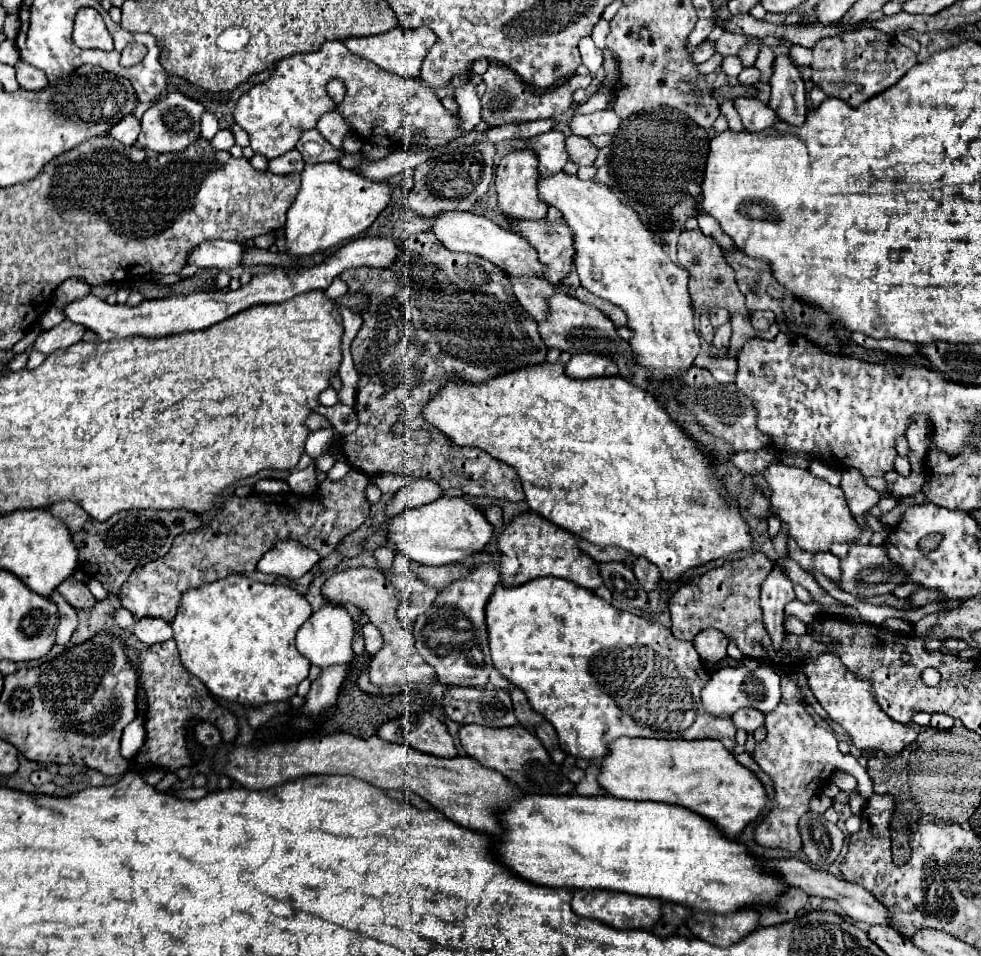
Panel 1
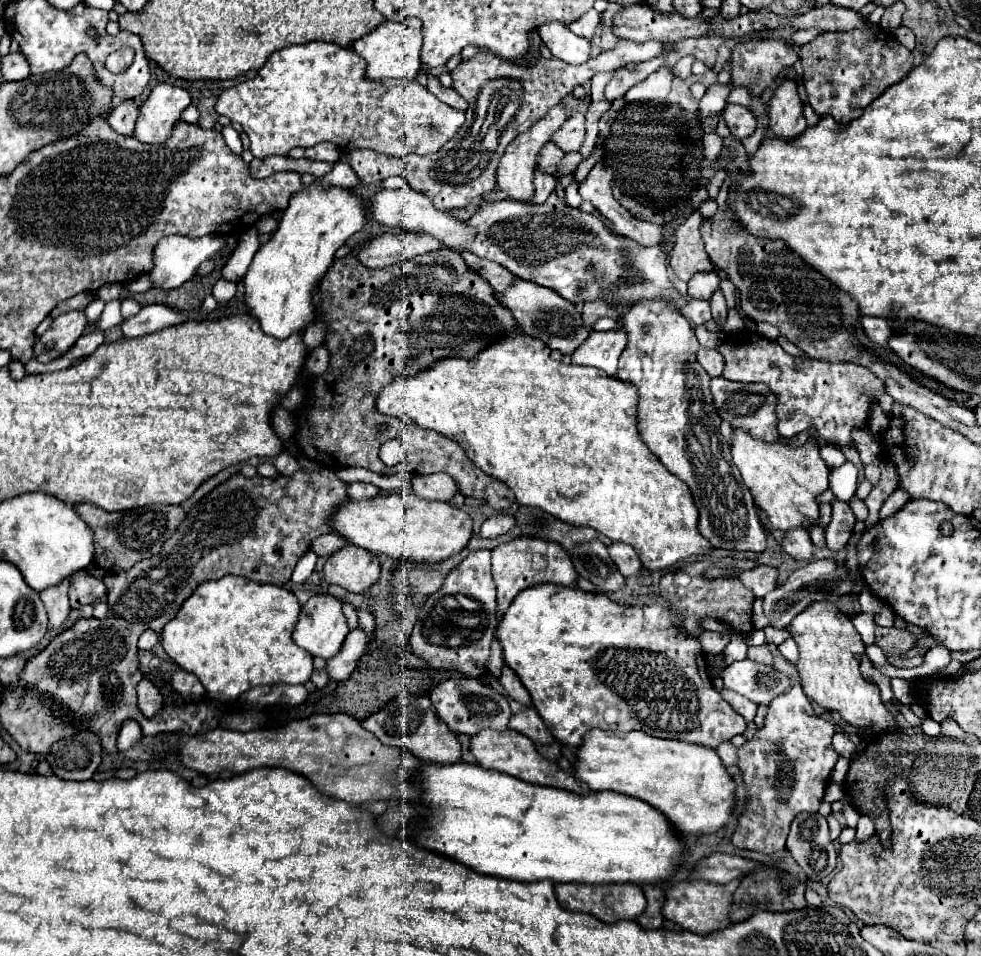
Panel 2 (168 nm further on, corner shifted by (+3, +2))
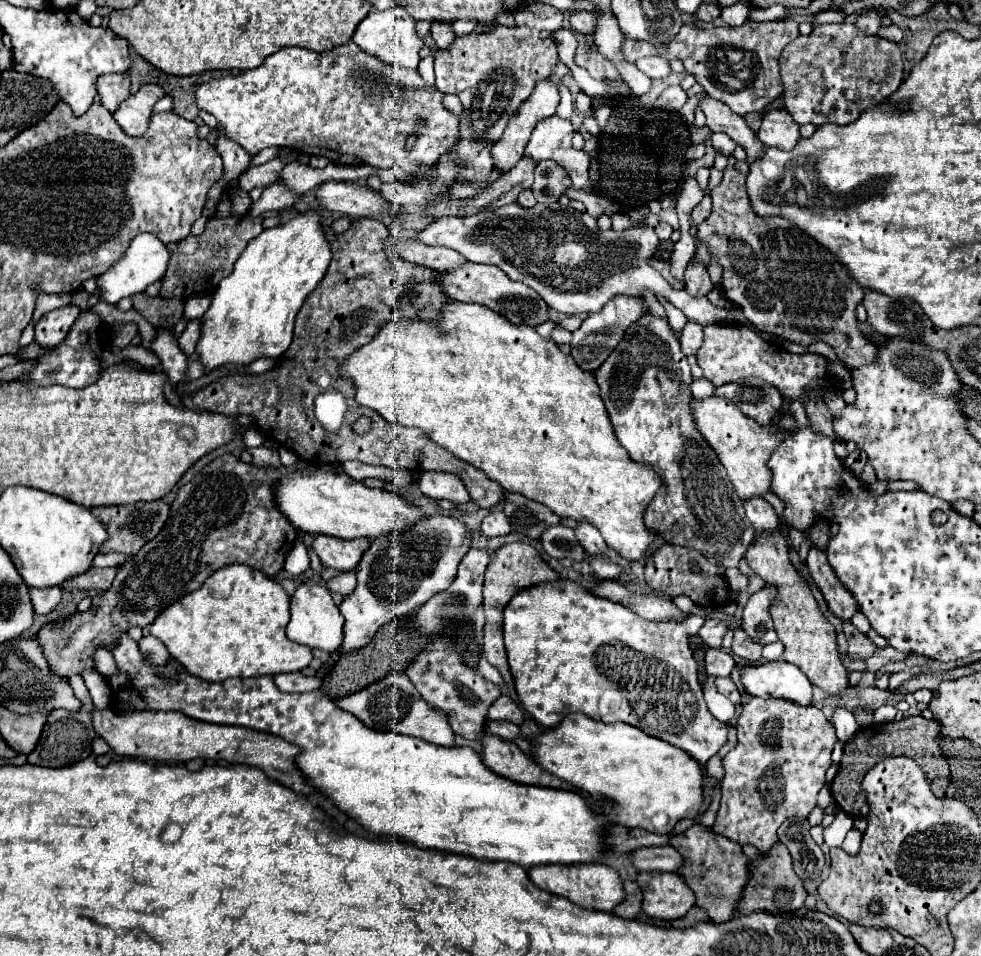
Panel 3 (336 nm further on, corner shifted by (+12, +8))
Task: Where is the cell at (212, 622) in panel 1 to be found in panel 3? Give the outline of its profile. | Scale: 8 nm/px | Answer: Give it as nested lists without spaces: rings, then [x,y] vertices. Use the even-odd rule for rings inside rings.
[[[229,564],[213,572],[207,582],[185,596],[183,600],[165,608],[151,624],[149,632],[159,638],[169,654],[189,672],[207,682],[223,682],[235,676],[273,676],[273,674],[289,674],[299,672],[313,660],[311,648],[299,646],[297,642],[289,640],[285,634],[285,626],[289,624],[289,596],[269,576],[259,570],[253,570],[243,564]]]

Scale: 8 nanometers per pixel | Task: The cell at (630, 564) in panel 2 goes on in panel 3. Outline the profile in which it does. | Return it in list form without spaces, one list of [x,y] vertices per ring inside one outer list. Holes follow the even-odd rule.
[[[583,522],[583,524],[579,524],[579,526],[575,528],[575,534],[577,534],[579,542],[583,544],[583,548],[585,548],[591,556],[605,556],[605,554],[607,554],[609,546],[607,546],[607,542],[603,540],[603,536],[599,534],[599,530],[597,530],[595,526]]]

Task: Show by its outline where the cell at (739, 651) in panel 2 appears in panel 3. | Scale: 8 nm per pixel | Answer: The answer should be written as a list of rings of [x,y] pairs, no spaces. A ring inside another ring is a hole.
[[[707,648],[707,652],[705,652],[705,670],[707,670],[707,674],[729,676],[733,668],[735,668],[735,660],[733,660],[731,652]]]

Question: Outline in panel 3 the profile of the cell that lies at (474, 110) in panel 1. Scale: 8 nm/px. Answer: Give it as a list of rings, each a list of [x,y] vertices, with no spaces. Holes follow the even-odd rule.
[[[427,56],[427,58],[423,58],[421,62],[419,62],[419,74],[421,74],[421,78],[427,82],[427,84],[431,84],[431,86],[435,86],[435,70],[433,70],[433,56]]]

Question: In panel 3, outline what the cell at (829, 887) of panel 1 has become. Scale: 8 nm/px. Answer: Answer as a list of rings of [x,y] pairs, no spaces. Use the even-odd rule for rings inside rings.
[[[673,846],[661,848],[639,848],[633,852],[633,864],[639,870],[659,870],[659,872],[679,872],[685,864],[683,856]]]

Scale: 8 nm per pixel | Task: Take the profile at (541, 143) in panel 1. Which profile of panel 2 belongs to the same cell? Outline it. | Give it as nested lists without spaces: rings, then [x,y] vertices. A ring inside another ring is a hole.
[[[536,172],[534,174],[534,196],[532,196],[532,202],[530,204],[544,204],[546,198],[554,192],[556,188],[556,178],[550,176],[550,174],[542,174],[542,172]]]

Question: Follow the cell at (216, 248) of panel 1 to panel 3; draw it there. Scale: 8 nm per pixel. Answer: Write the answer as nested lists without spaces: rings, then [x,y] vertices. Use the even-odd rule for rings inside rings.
[[[143,232],[139,236],[135,236],[135,240],[131,242],[131,246],[127,248],[125,256],[115,262],[103,276],[97,278],[97,286],[99,286],[99,298],[103,302],[109,302],[109,304],[117,304],[117,300],[125,298],[125,296],[133,296],[137,292],[145,292],[149,284],[161,280],[167,272],[167,266],[169,266],[169,250],[167,246],[155,238],[151,232]]]

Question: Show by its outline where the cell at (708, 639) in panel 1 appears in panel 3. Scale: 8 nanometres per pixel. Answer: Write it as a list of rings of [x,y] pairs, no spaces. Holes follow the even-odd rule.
[[[705,620],[705,624],[699,630],[699,638],[709,648],[721,648],[725,632],[727,632],[727,626],[723,622],[719,622],[719,620]]]

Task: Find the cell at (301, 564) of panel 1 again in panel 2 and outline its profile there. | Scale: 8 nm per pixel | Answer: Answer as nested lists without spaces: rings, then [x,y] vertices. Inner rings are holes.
[[[308,550],[308,552],[298,560],[298,564],[296,564],[296,568],[294,568],[294,574],[292,574],[292,582],[306,582],[306,578],[314,572],[316,558],[318,558],[318,556]]]

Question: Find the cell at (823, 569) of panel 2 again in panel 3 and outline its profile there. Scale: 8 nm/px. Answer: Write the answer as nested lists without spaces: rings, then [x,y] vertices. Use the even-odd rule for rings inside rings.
[[[767,584],[759,592],[755,592],[743,610],[743,630],[757,642],[771,644],[777,640],[771,620],[771,606],[775,604],[779,592],[775,586]]]

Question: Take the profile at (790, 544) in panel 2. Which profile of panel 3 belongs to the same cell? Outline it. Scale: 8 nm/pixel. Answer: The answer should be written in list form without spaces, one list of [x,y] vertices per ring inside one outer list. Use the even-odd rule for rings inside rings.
[[[753,498],[745,502],[745,512],[749,522],[755,526],[757,532],[761,534],[775,534],[779,532],[781,526],[781,518],[775,514],[775,510],[771,508],[771,504],[763,498]]]

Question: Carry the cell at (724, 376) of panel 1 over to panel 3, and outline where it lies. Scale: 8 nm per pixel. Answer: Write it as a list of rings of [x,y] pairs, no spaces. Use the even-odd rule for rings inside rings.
[[[689,322],[683,332],[679,334],[681,338],[681,350],[687,354],[687,356],[693,356],[701,344],[703,344],[703,326],[695,324],[695,322]]]

